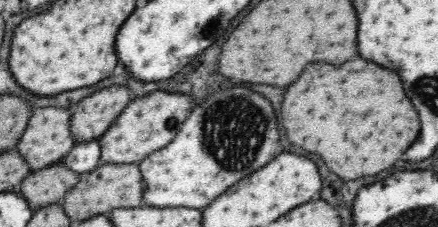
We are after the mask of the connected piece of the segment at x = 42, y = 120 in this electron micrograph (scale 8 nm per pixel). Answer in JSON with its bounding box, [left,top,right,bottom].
[16,105,76,171]

